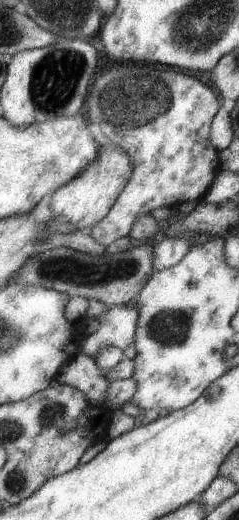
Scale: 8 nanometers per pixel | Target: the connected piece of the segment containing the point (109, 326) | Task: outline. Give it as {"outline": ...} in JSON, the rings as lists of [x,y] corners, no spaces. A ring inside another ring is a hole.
{"outline":[[[135,301],[108,307],[107,312],[98,318],[99,330],[84,338],[80,352],[93,358],[101,348],[119,347],[125,350],[127,346],[133,346],[138,316]]]}

